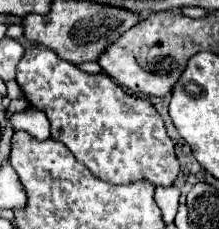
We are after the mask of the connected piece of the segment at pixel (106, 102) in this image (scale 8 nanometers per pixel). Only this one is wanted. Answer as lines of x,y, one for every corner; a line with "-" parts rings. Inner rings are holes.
35,44
25,50
17,66
17,84
23,90
29,104
41,112
51,122
51,138
63,142
73,156
85,164
97,178
111,184
129,184
137,180
149,180
153,186
171,186
179,174
179,162
175,158
175,148
171,138
165,132
163,120
157,114
155,106
135,94
123,92
107,74
87,74
79,70
77,64
61,60
49,48

